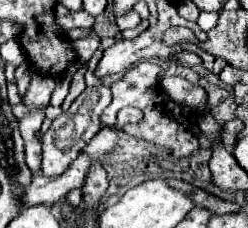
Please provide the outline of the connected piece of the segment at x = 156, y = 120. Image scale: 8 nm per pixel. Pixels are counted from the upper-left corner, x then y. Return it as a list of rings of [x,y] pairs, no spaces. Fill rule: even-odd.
[[[140,62],[134,68],[130,68],[118,82],[114,82],[110,86],[112,102],[102,112],[102,124],[114,124],[116,112],[122,106],[140,108],[144,112],[144,122],[140,126],[122,126],[120,130],[130,134],[130,136],[134,136],[134,138],[140,138],[140,140],[152,142],[156,146],[162,146],[176,158],[186,158],[186,156],[190,156],[192,152],[196,152],[200,148],[200,142],[198,142],[198,138],[200,138],[200,128],[198,128],[200,112],[192,110],[190,106],[176,104],[160,88],[160,72],[162,72],[162,68],[158,64],[154,64],[154,62]]]

